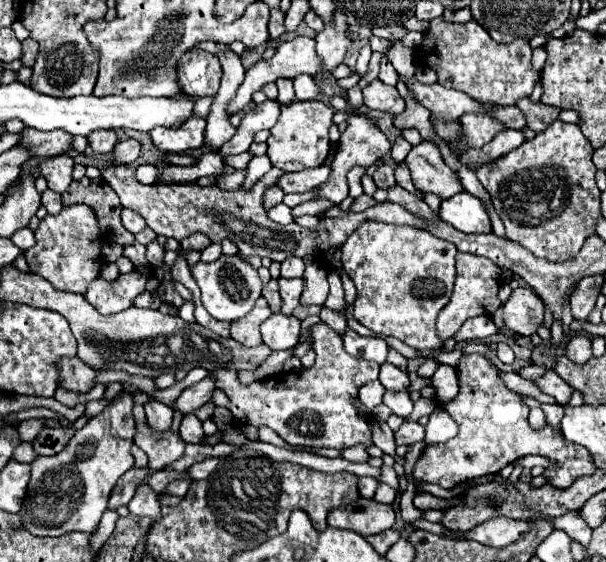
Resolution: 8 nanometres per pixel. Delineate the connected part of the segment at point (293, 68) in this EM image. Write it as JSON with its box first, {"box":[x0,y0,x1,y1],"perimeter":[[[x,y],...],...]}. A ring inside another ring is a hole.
{"box":[228,37,322,115],"perimeter":[[[294,37],[292,41],[282,43],[282,45],[276,49],[276,55],[274,55],[270,61],[258,61],[252,69],[246,71],[246,79],[244,79],[244,83],[240,85],[236,97],[232,99],[232,107],[228,107],[228,113],[232,115],[232,113],[242,111],[242,109],[252,101],[252,99],[250,99],[252,93],[254,93],[254,91],[260,91],[262,85],[266,85],[268,81],[276,81],[278,77],[290,77],[290,79],[294,79],[294,77],[298,77],[300,73],[314,77],[314,75],[318,75],[320,71],[322,71],[322,59],[320,59],[318,53],[316,53],[316,43],[314,43],[314,39],[310,39],[310,37]]]}

